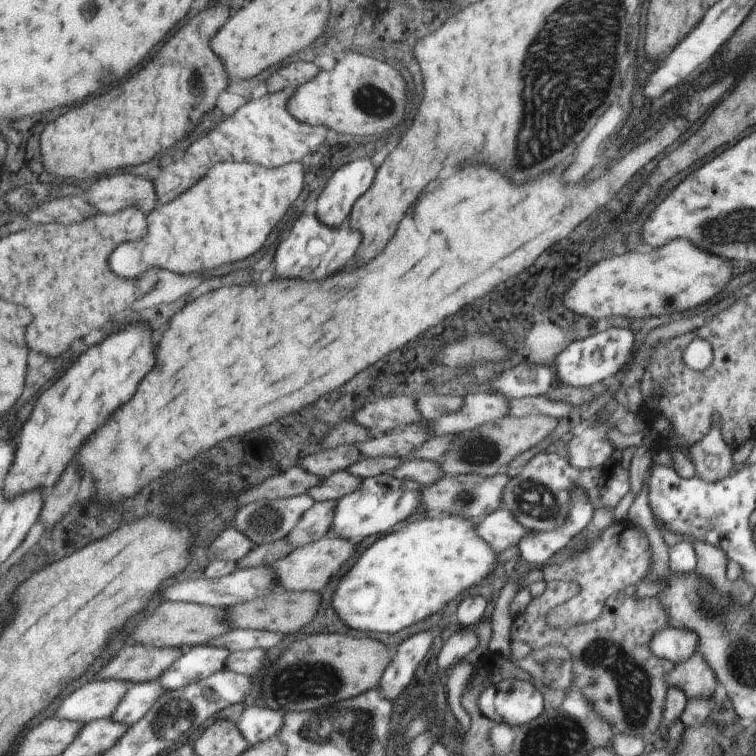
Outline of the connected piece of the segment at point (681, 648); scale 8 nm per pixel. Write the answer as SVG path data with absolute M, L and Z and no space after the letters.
M676 627L662 629L649 642L650 650L656 656L668 659L674 664L686 662L696 652L698 645L696 632Z

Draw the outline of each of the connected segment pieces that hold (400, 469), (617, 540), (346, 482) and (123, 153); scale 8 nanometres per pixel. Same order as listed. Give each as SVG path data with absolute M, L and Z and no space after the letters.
M430 459L404 460L390 474L400 480L417 482L423 487L429 487L437 483L444 476L441 464Z
M630 521L612 522L598 537L594 544L589 545L580 554L570 557L554 565L542 568L546 581L576 580L581 586L579 594L547 612L545 621L555 629L569 629L577 624L596 621L601 611L601 603L605 595L622 591L632 584L638 586L647 575L650 566L650 547L645 531Z
M338 471L322 480L321 484L311 488L307 494L315 502L337 501L339 498L358 490L364 479L350 471Z
M227 4L208 6L196 18L192 18L184 26L184 30L178 30L172 36L172 40L164 44L164 52L160 48L160 52L136 76L132 76L126 84L114 88L114 94L110 90L104 96L94 96L84 106L72 108L68 114L50 122L46 130L42 132L42 140L40 140L44 170L60 178L62 182L64 178L71 178L71 180L76 178L76 182L96 182L98 179L116 174L121 170L126 171L128 166L150 162L160 152L176 146L176 142L184 139L190 128L194 129L196 124L200 124L204 114L208 114L210 110L214 112L214 108L217 108L218 97L224 90L224 84L229 86L230 76L226 74L226 82L224 82L224 63L211 49L210 43L211 38L223 28L229 17L230 11Z

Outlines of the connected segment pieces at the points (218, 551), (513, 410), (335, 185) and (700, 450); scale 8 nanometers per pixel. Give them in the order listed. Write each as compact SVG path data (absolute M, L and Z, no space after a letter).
M230 526L218 533L218 536L210 547L210 552L212 557L226 556L228 560L237 563L255 546L255 542L252 542L244 533Z
M546 395L537 397L522 397L521 399L511 399L509 404L510 416L529 417L530 415L544 415L556 417L557 419L568 416L572 411L573 404L566 401L555 401Z
M359 159L334 171L311 211L318 221L338 228L347 222L355 202L370 188L377 170L368 159Z
M712 414L706 436L688 448L696 475L706 482L722 480L735 469L731 448L721 434L721 416Z

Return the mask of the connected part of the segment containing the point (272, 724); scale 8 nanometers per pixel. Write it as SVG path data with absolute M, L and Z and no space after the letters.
M258 703L258 706L252 706L252 704L250 704L250 706L246 705L246 708L237 720L238 722L236 726L251 746L268 740L274 736L278 736L284 724L284 717L284 712L274 710L264 704Z

